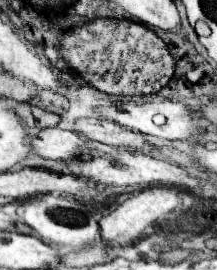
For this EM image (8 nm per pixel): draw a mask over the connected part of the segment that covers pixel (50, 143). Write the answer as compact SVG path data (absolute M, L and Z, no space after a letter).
M44 128L36 134L36 138L30 140L30 144L32 144L32 150L42 158L72 160L84 146L84 138L68 130Z

